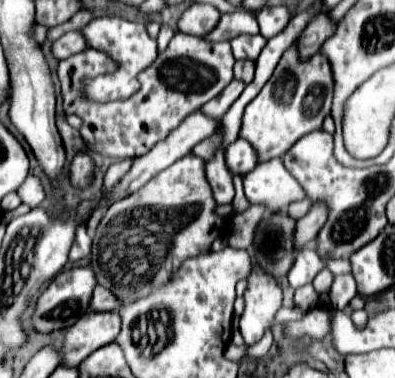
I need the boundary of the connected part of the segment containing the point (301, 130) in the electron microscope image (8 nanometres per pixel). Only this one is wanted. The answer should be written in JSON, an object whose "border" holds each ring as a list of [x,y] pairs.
{"border":[[[294,41],[282,55],[268,85],[264,85],[258,97],[246,105],[240,137],[252,143],[260,161],[282,157],[300,137],[322,129],[324,117],[330,115],[332,85],[334,77],[328,59],[322,53],[302,59],[298,53],[298,43]]]}

